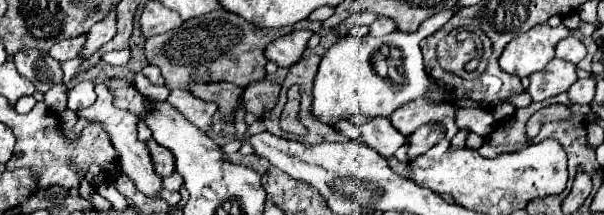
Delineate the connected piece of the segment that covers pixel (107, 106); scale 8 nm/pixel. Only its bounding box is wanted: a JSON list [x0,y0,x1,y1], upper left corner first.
[78,82,162,198]

